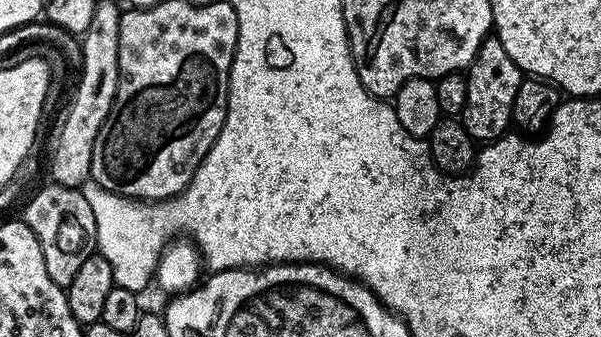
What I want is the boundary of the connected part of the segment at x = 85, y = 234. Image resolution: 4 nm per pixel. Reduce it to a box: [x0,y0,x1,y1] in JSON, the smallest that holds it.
[23,183,97,290]

